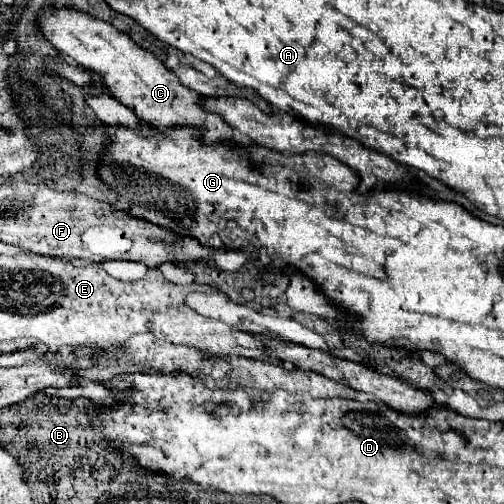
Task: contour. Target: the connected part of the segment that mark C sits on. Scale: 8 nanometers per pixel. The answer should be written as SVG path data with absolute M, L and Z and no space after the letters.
M46 7L36 19L40 33L66 57L80 63L88 71L96 71L104 79L104 93L114 95L120 103L136 113L136 117L154 127L168 125L192 125L204 129L204 141L232 141L232 129L212 113L200 107L200 97L184 87L176 75L152 53L138 47L126 33L108 25L106 21L94 19L76 7Z

